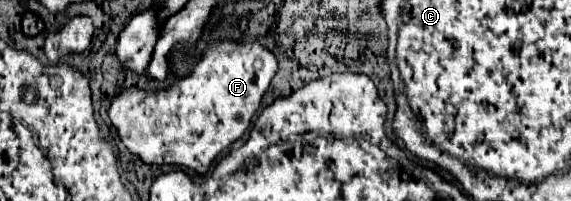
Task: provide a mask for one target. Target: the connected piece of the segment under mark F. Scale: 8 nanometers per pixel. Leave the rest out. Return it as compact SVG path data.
M212 43L192 75L168 91L148 95L140 89L128 89L114 97L110 121L128 151L144 163L184 165L206 173L218 151L232 145L250 127L276 69L276 57L260 43Z

